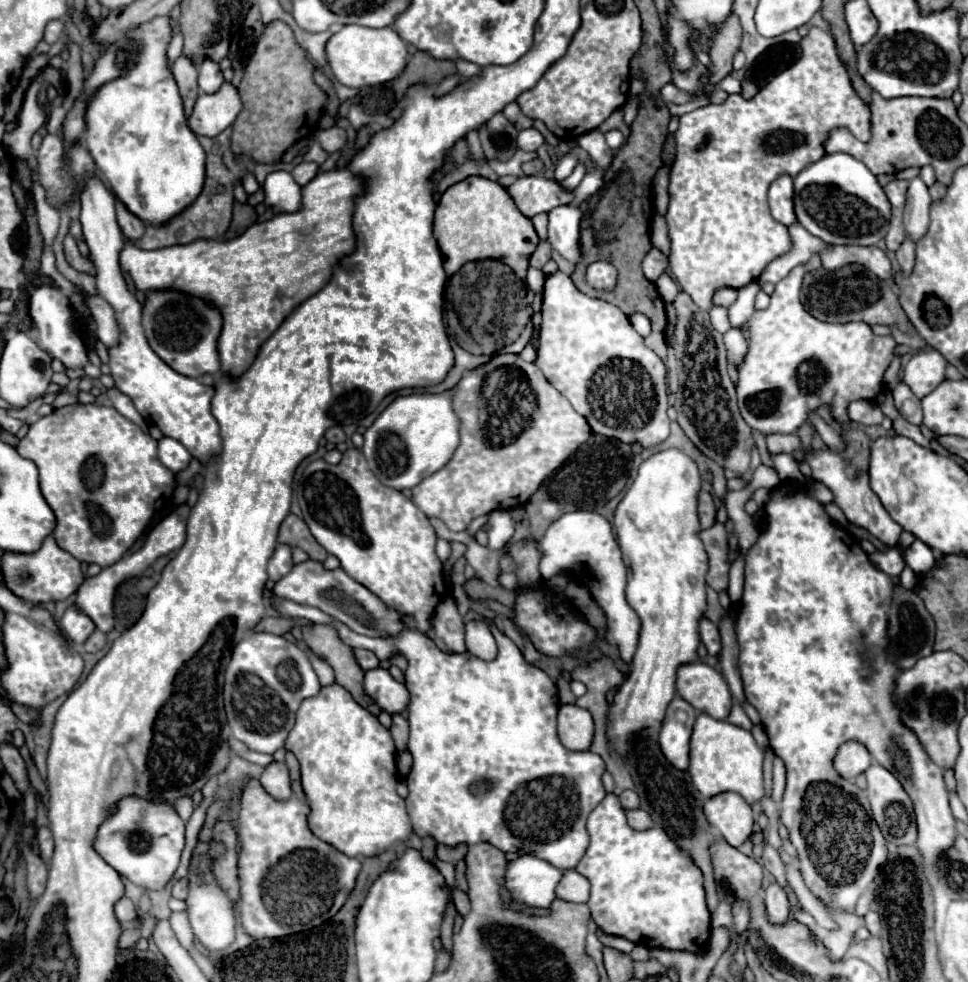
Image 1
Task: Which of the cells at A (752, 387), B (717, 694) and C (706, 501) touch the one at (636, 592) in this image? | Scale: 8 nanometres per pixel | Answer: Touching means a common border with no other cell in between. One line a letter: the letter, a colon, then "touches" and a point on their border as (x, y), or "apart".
A: apart
B: touches (677, 670)
C: touches (697, 508)

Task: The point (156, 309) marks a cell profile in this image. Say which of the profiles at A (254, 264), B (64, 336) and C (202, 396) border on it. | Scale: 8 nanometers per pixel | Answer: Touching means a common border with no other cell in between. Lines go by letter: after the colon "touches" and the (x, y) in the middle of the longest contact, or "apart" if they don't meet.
A: touches (208, 304)
B: apart
C: touches (157, 353)

